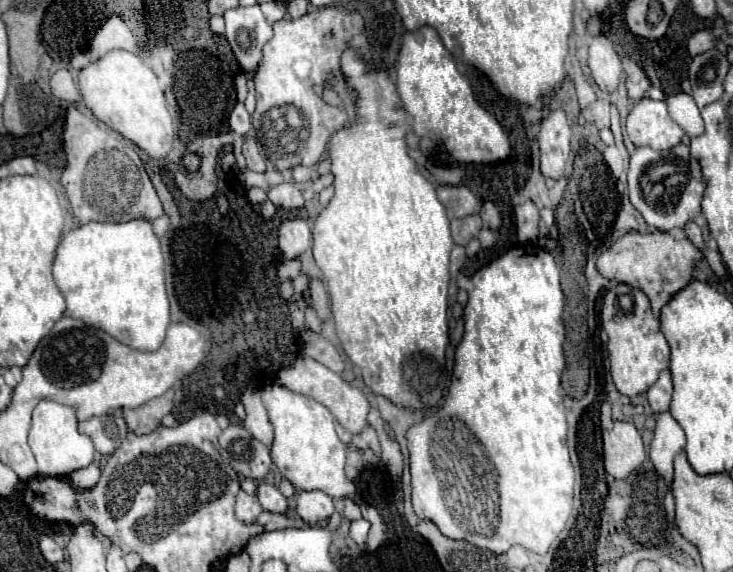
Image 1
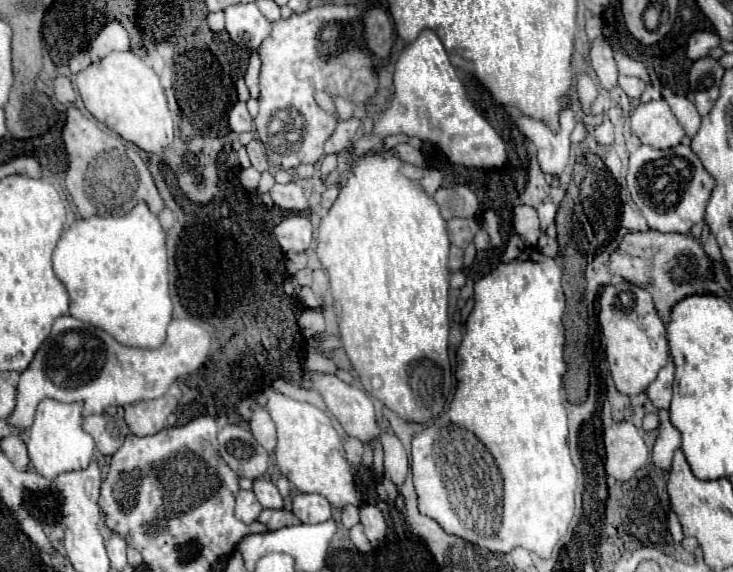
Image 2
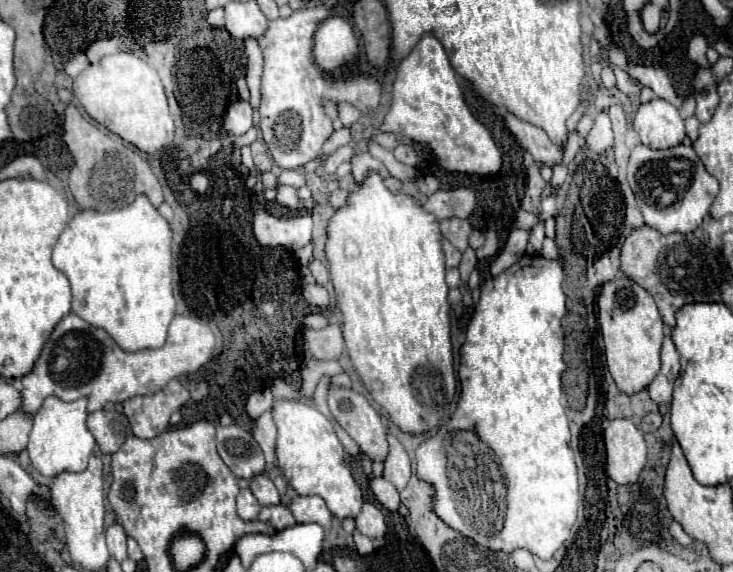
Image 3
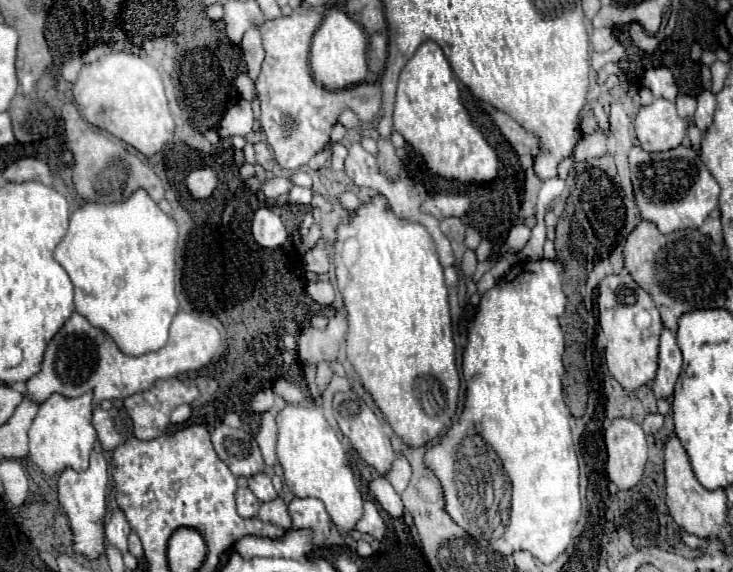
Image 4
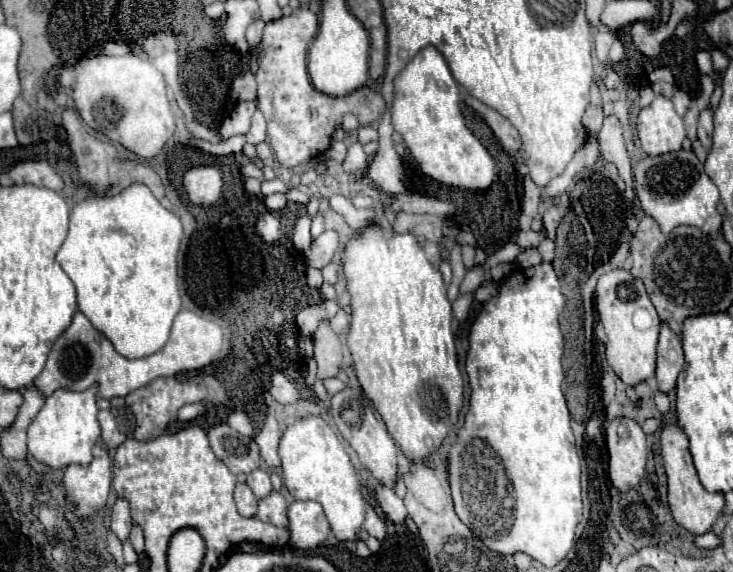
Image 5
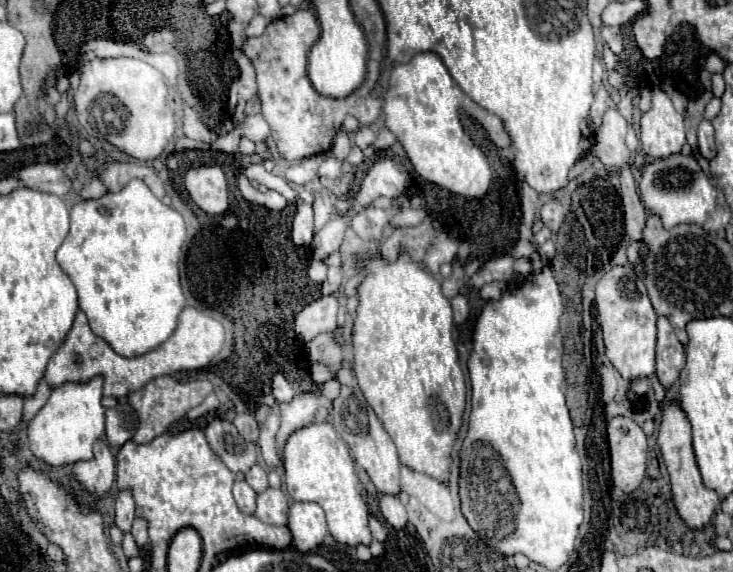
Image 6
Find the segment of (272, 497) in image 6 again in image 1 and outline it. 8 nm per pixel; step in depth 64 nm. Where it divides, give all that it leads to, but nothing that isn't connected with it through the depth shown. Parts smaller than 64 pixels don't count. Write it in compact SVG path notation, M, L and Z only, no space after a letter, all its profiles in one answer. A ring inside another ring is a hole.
M262 512L258 516L258 524L262 524L266 530L284 530L284 528L306 528L306 526L324 526L324 522L316 522L316 524L304 524L302 520L296 518L288 518L286 514L274 514L274 512Z

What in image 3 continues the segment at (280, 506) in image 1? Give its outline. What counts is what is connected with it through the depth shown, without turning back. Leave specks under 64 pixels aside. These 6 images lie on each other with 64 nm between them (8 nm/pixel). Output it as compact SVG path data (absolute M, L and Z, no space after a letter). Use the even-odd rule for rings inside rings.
M264 474L254 476L254 478L250 480L250 490L252 490L252 494L256 496L256 500L258 500L262 506L280 504L280 494L278 494L274 482L272 482L268 476L264 476Z

